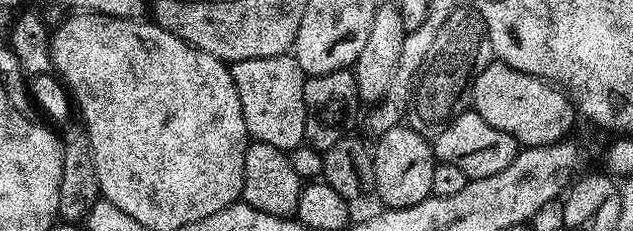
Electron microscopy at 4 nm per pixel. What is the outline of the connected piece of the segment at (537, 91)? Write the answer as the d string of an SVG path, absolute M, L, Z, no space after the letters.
M491 60L488 68L484 68L484 72L480 72L480 76L476 76L472 109L480 116L484 116L484 120L488 120L488 124L492 124L492 128L500 128L500 132L508 132L508 136L512 136L526 148L551 146L554 142L563 141L569 135L566 133L569 132L574 118L576 119L576 111L570 99L557 86L543 82L536 76L528 76L497 60Z

